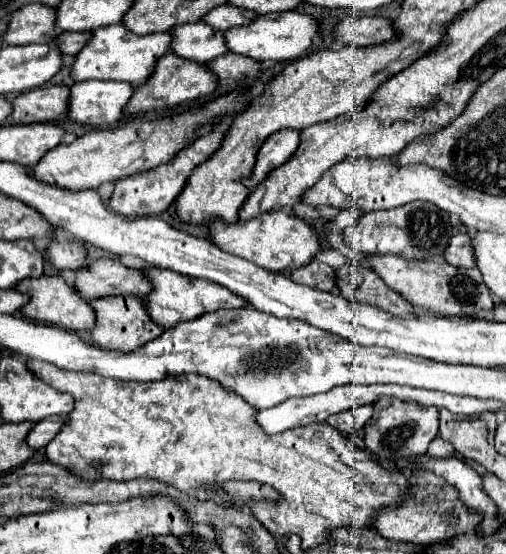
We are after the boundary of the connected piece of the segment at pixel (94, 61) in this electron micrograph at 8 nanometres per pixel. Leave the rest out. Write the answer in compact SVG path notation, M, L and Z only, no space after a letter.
M113 24L107 28L99 28L93 32L91 42L83 52L77 54L73 64L71 76L75 80L121 80L143 84L155 70L157 60L171 50L171 36L169 34L151 34L151 36L137 36L127 30L123 24Z

